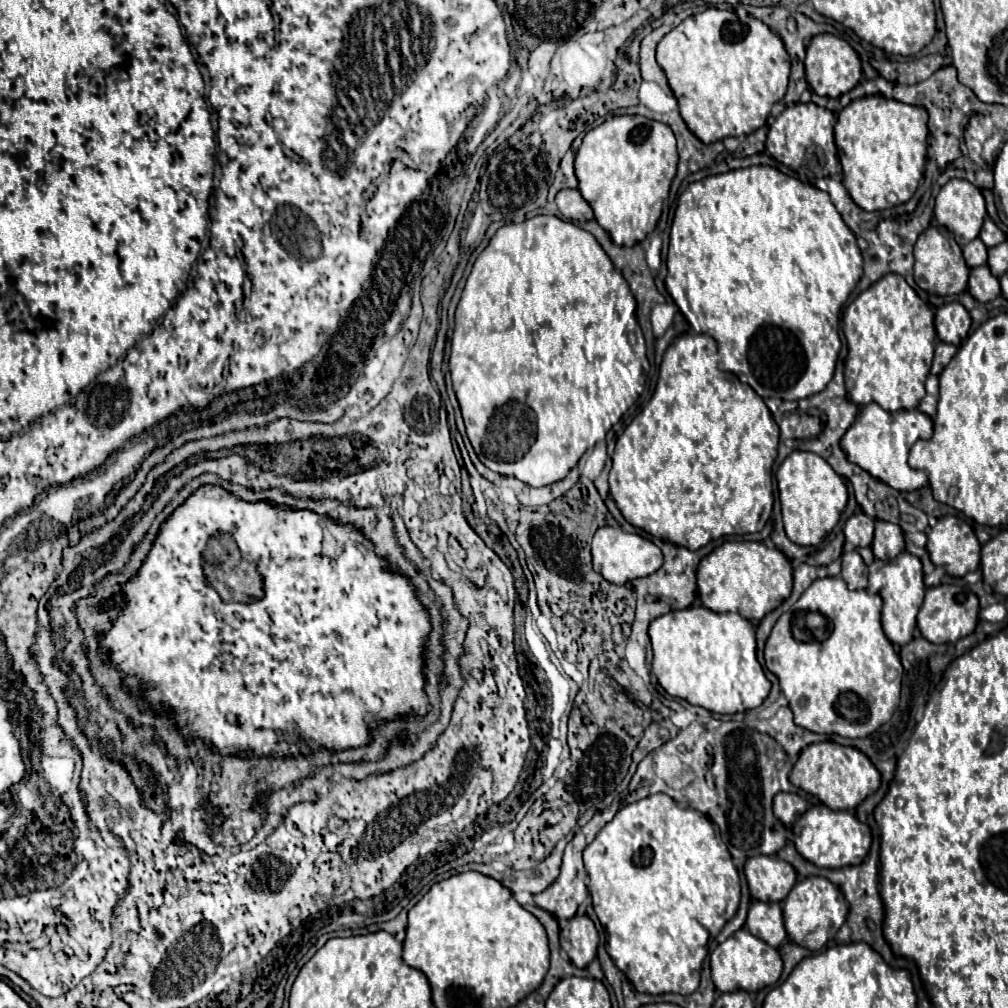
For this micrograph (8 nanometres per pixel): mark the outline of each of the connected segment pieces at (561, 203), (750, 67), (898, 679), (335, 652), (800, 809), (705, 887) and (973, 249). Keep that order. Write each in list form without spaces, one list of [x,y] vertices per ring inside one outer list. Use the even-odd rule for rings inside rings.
[[[562,189],[556,195],[556,205],[560,209],[560,213],[570,219],[570,221],[590,221],[594,219],[592,207],[588,205],[588,201],[584,201],[582,193],[578,189]]]
[[[706,9],[704,13],[684,19],[658,43],[656,59],[668,77],[674,97],[678,99],[680,115],[684,117],[688,129],[704,143],[722,141],[730,135],[748,135],[766,125],[772,105],[784,97],[790,77],[788,51],[768,25],[756,17],[750,17],[750,23],[742,23],[734,11],[720,9]]]
[[[838,575],[816,579],[794,609],[822,613],[832,623],[832,633],[824,641],[798,641],[790,635],[790,621],[780,619],[766,641],[766,667],[780,679],[796,725],[814,733],[868,737],[894,715],[904,673],[900,657],[880,625],[882,597],[850,591]]]
[[[202,485],[200,491],[202,491],[202,493],[192,493],[192,495],[190,495],[180,507],[176,507],[176,509],[168,515],[168,519],[160,525],[160,533],[158,533],[158,537],[156,537],[152,549],[148,551],[148,557],[146,557],[144,563],[140,565],[138,575],[132,577],[130,581],[126,581],[120,593],[116,593],[114,597],[110,597],[108,601],[102,603],[102,609],[104,609],[104,611],[116,609],[116,621],[110,621],[110,629],[100,637],[100,655],[102,655],[102,659],[104,659],[106,663],[110,663],[116,671],[120,671],[120,673],[124,675],[122,681],[120,681],[120,687],[122,687],[126,693],[132,693],[132,689],[136,689],[136,699],[150,703],[154,715],[164,715],[164,717],[168,717],[168,721],[172,721],[172,729],[176,729],[178,735],[182,735],[182,737],[192,737],[192,741],[202,739],[208,747],[212,747],[216,753],[220,753],[220,755],[224,755],[224,757],[296,759],[296,757],[300,757],[300,753],[302,753],[302,755],[314,753],[316,747],[324,747],[324,749],[328,749],[328,751],[356,749],[356,747],[370,745],[372,739],[374,739],[374,737],[372,737],[374,731],[376,731],[380,725],[384,725],[386,721],[402,719],[402,717],[406,717],[406,715],[414,715],[416,719],[422,719],[422,717],[426,717],[426,715],[430,713],[432,705],[430,705],[430,699],[428,699],[426,689],[424,689],[424,687],[426,687],[426,675],[424,675],[424,665],[426,665],[426,661],[424,661],[424,649],[426,649],[428,635],[430,635],[430,629],[432,629],[432,627],[430,627],[430,613],[428,613],[428,609],[420,603],[420,599],[418,599],[418,595],[416,595],[416,587],[412,585],[412,581],[410,581],[406,575],[402,575],[402,573],[398,573],[398,571],[392,571],[392,565],[390,565],[384,557],[378,557],[378,555],[376,555],[374,543],[372,543],[372,541],[370,541],[370,539],[368,539],[354,523],[334,523],[332,517],[326,515],[326,513],[320,515],[320,513],[314,513],[314,511],[310,511],[310,509],[292,509],[290,505],[282,505],[282,503],[272,503],[272,501],[254,501],[254,503],[252,503],[252,501],[244,501],[244,499],[236,497],[234,493],[222,489],[220,485]],[[326,527],[328,527],[328,531],[332,533],[332,537],[336,539],[336,547],[338,547],[336,551],[328,551],[328,547],[326,547],[326,531],[324,531]],[[204,577],[206,577],[206,581],[208,581],[208,587],[214,587],[214,589],[220,593],[222,601],[220,601],[220,597],[218,597],[212,589],[206,587]]]
[[[778,793],[774,797],[774,815],[784,823],[792,825],[804,811],[808,809],[808,803],[798,793]]]
[[[664,793],[648,795],[622,807],[614,819],[600,829],[594,841],[584,849],[584,865],[594,911],[606,927],[606,951],[616,967],[626,973],[632,985],[642,993],[690,995],[696,991],[702,961],[708,955],[710,927],[716,923],[722,927],[732,919],[740,901],[738,869],[732,863],[728,847],[716,835],[712,821],[696,809],[680,809],[674,799]]]
[[[980,239],[970,241],[970,243],[968,243],[962,251],[964,251],[964,259],[966,259],[966,265],[968,265],[968,267],[986,265],[986,259],[988,259],[988,249],[986,249],[986,245],[984,245]]]

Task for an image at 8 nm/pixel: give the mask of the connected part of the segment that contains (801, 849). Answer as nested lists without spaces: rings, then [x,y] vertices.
[[[814,805],[810,807],[800,821],[792,825],[794,833],[794,845],[798,853],[814,863],[816,867],[828,867],[828,869],[838,869],[846,865],[860,865],[862,859],[866,857],[870,849],[870,829],[868,825],[860,823],[852,813],[848,811],[832,811],[826,805]]]

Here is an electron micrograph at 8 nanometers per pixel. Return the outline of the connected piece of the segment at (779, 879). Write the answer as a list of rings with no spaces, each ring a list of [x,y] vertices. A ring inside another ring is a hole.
[[[756,855],[744,865],[750,895],[758,901],[784,901],[796,883],[796,871],[776,855]]]

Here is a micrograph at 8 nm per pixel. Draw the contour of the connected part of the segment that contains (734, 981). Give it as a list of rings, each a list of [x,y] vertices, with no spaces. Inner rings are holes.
[[[742,927],[732,937],[728,937],[724,943],[720,943],[716,951],[712,953],[710,967],[712,967],[712,981],[720,991],[736,991],[736,989],[758,991],[762,987],[774,985],[780,979],[780,973],[782,973],[780,953],[768,943],[748,933],[746,927]],[[716,951],[718,951],[720,963],[716,963]]]

